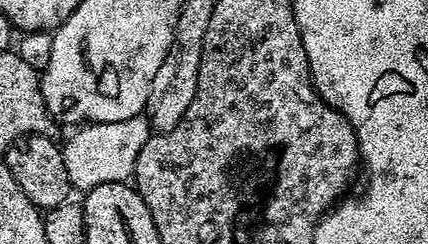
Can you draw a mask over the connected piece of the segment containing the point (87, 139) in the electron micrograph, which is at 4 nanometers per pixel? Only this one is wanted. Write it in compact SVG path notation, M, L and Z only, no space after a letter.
M145 115L133 116L119 122L83 125L62 146L64 164L67 167L71 185L82 192L90 191L104 182L125 183L134 172L136 158L144 143L152 135L152 129Z

